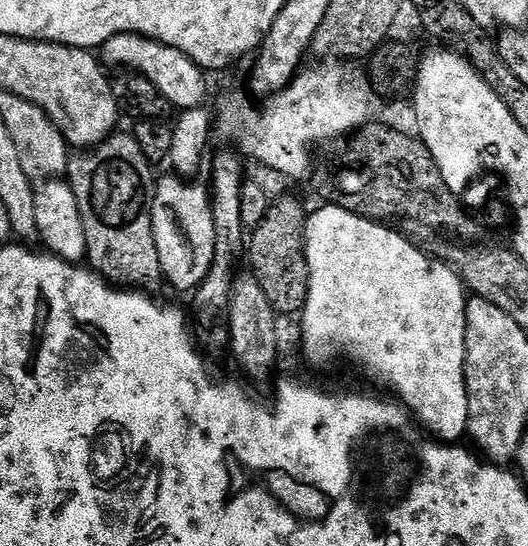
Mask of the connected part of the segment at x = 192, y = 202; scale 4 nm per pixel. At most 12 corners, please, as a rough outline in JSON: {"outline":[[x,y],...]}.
{"outline":[[182,176],[151,195],[166,285],[194,292],[215,259],[211,196]]}

